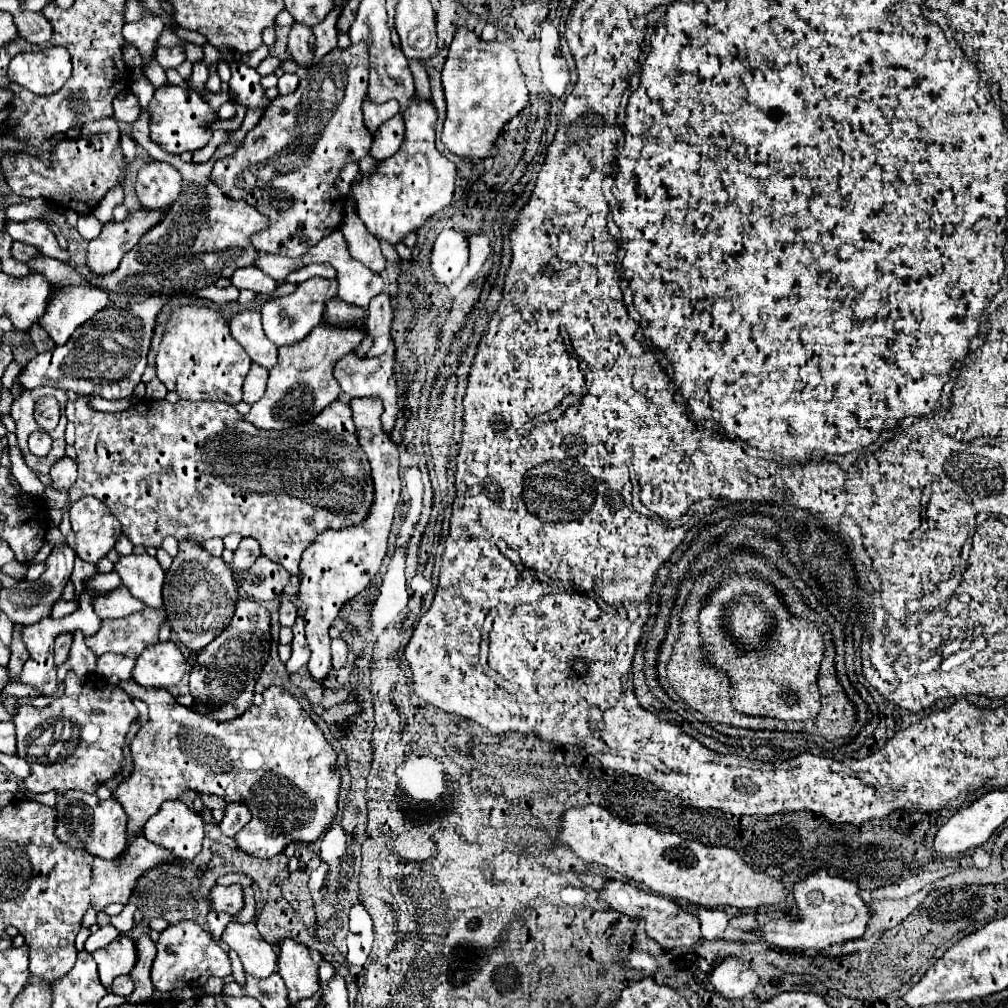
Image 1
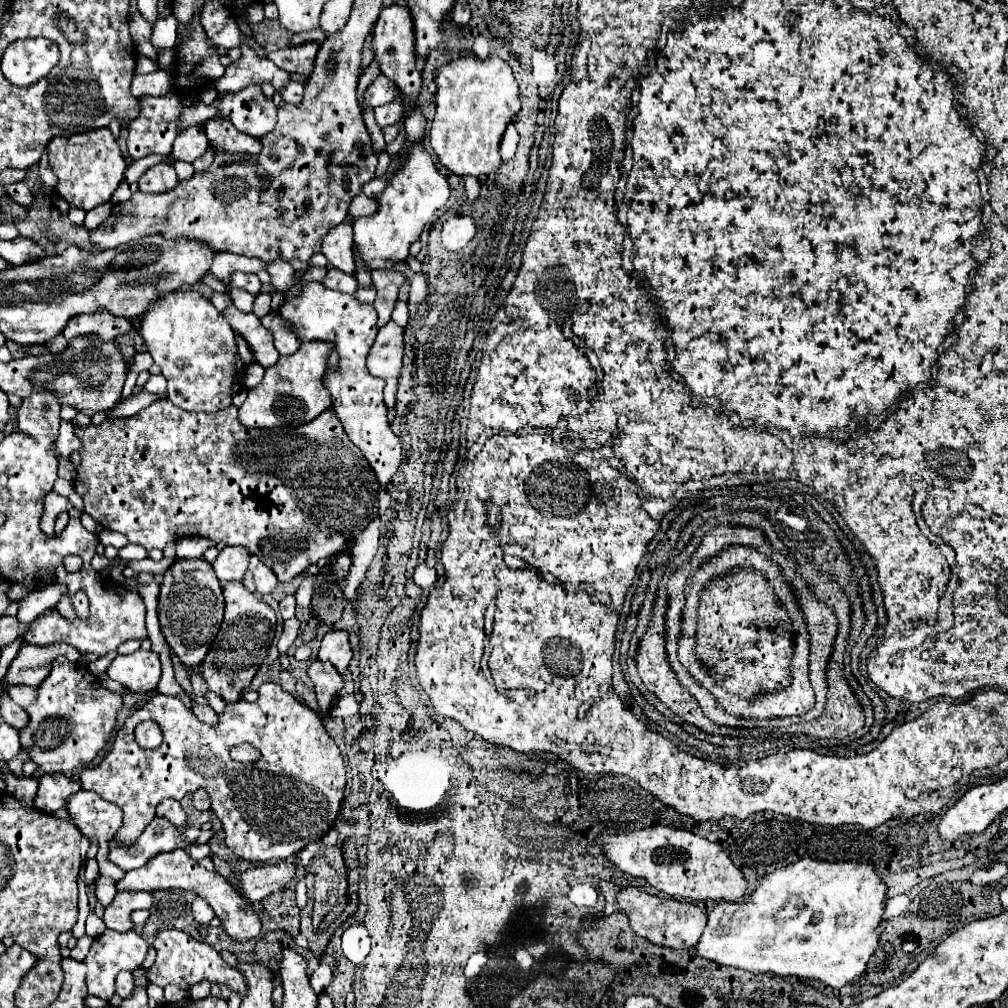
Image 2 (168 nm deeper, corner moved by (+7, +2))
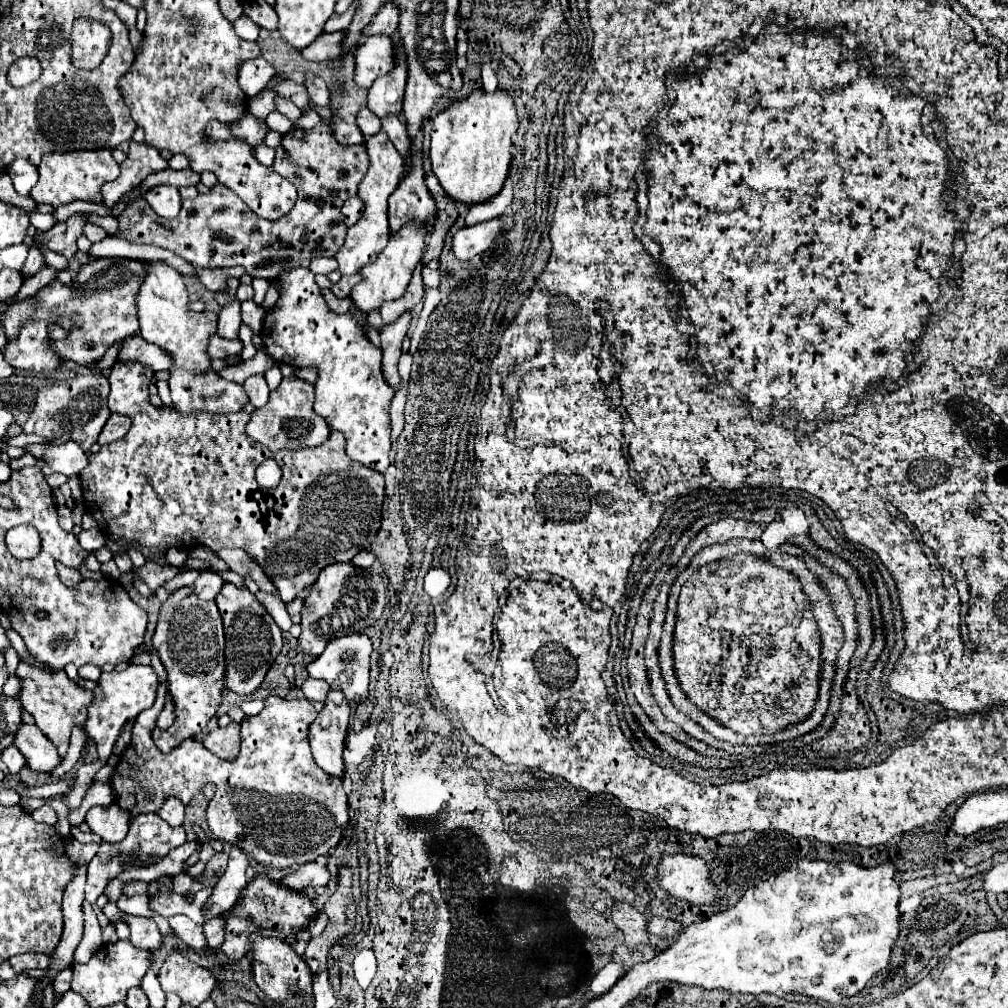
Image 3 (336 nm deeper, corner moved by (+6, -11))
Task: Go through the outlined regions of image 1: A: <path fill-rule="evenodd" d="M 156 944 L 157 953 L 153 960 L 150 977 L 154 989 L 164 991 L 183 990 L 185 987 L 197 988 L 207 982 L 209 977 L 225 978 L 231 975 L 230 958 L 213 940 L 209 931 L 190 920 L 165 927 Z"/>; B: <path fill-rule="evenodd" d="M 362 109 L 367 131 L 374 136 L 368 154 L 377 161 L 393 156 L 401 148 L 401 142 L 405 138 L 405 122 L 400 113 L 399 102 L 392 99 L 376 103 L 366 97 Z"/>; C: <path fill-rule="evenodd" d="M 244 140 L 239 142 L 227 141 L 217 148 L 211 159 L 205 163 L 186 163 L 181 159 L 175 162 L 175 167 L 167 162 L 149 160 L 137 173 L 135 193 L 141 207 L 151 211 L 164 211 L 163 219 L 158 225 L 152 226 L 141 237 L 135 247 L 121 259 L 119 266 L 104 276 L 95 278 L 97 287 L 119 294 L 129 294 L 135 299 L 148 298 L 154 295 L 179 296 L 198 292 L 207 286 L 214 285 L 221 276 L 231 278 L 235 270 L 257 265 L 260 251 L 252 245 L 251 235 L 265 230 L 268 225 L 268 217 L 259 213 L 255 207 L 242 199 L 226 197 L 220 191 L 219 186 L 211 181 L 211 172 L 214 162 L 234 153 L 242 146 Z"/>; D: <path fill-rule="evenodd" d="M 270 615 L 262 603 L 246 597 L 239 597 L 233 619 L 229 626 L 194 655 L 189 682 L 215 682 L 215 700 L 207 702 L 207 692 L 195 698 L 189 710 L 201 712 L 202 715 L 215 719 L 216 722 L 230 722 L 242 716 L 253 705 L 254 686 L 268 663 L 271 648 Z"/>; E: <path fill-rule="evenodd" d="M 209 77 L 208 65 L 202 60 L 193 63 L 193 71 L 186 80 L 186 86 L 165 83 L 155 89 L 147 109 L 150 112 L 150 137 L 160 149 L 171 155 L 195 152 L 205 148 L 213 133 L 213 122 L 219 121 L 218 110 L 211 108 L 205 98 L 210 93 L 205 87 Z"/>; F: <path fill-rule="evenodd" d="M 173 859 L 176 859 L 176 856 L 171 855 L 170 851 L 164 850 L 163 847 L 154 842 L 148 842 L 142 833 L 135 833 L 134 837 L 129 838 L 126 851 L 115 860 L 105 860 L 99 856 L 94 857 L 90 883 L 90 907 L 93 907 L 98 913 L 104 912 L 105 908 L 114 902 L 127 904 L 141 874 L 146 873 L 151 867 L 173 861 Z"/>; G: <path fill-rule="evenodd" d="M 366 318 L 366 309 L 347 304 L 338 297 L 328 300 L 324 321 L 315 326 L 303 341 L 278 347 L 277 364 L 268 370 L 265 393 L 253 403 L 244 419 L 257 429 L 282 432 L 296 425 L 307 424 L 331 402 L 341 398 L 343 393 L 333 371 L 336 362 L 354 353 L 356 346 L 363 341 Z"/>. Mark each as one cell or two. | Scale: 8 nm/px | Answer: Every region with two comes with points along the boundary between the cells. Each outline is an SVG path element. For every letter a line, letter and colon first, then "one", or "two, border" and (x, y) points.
A: one
B: two, border (399, 113), (395, 113), (385, 121), (376, 130), (374, 135)
C: two, border (174, 167), (181, 176), (181, 188), (165, 212)
D: one
E: one
F: one
G: two, border (324, 322), (343, 326), (359, 324), (362, 327)

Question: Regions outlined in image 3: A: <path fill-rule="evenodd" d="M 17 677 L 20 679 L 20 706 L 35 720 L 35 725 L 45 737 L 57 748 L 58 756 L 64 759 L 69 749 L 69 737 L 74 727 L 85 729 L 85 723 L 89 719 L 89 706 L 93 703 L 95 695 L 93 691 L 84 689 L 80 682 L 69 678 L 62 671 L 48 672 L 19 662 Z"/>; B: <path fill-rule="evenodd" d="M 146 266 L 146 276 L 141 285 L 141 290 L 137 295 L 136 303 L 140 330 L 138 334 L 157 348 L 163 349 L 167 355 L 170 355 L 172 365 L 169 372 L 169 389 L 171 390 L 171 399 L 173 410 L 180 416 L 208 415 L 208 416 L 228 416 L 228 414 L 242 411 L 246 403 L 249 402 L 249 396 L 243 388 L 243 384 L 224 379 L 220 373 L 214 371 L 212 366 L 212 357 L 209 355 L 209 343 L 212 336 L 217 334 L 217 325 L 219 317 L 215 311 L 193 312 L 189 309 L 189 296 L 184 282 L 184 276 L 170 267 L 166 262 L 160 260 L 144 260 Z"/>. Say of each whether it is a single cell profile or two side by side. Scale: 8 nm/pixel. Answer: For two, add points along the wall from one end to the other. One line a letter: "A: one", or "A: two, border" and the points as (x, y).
A: one
B: one

